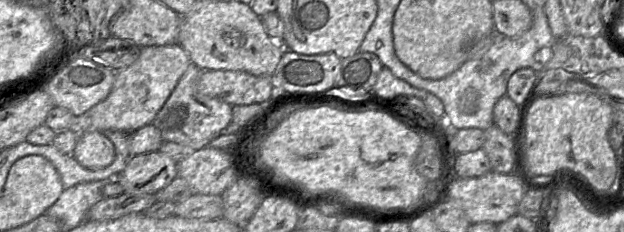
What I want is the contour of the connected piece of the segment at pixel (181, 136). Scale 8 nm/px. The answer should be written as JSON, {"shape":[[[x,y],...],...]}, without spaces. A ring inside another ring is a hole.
{"shape":[[[191,63],[152,122],[160,130],[164,141],[188,146],[194,151],[207,147],[218,137],[230,124],[233,115],[233,106],[199,92],[198,82],[203,71]]]}

